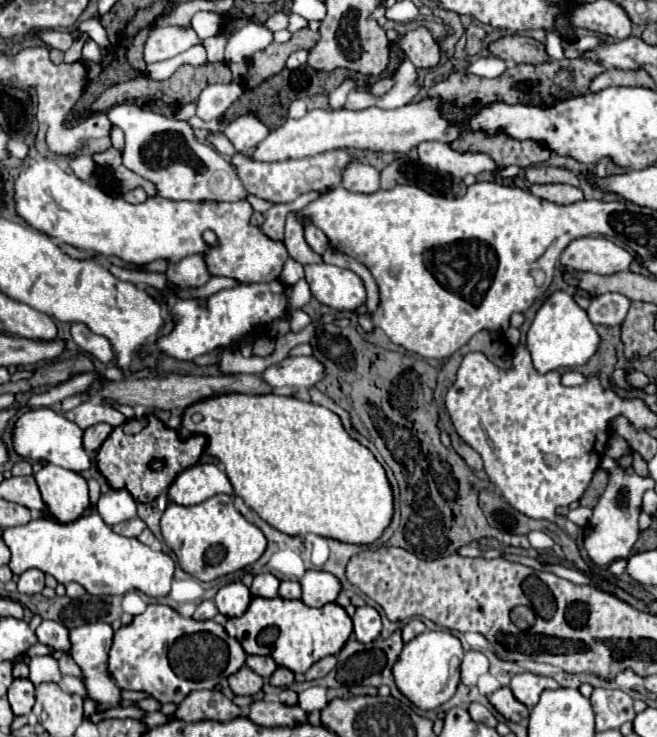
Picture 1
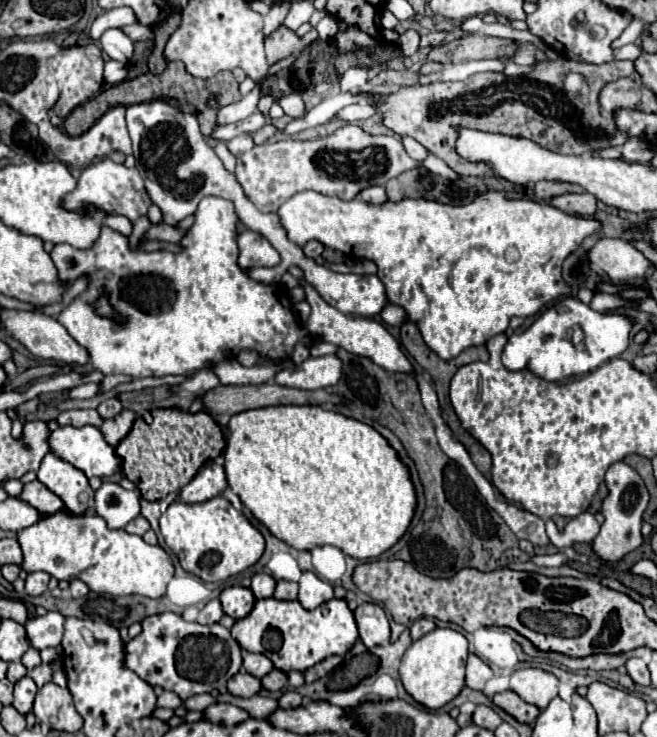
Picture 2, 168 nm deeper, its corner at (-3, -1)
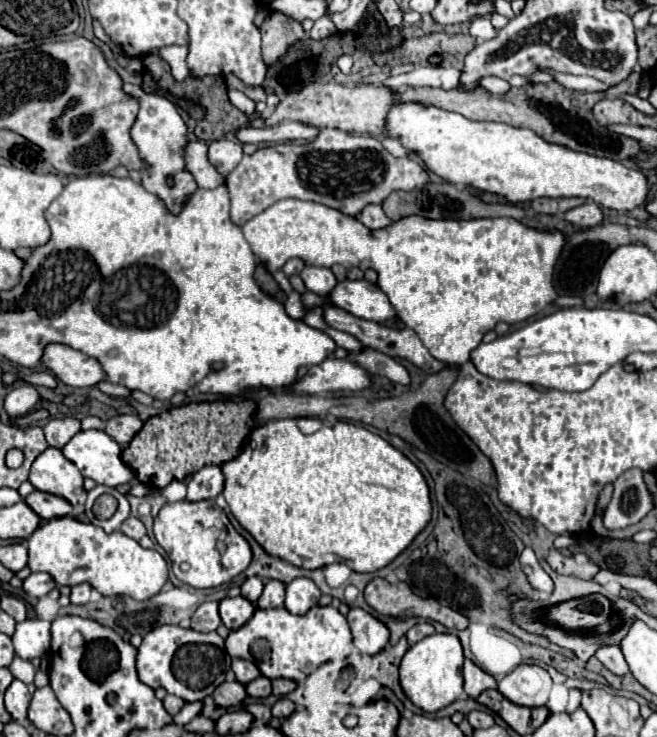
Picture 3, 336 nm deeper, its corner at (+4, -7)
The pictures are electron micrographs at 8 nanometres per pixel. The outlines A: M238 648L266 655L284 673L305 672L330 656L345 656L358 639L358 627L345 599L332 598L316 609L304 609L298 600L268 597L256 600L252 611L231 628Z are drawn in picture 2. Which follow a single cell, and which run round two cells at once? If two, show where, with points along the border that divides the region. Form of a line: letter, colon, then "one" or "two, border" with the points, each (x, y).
A: one

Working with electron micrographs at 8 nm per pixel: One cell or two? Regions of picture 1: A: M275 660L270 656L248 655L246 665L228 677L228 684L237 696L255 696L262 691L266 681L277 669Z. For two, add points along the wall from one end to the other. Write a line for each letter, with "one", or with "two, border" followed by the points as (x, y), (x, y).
A: two, border (246, 665), (256, 672), (265, 681)

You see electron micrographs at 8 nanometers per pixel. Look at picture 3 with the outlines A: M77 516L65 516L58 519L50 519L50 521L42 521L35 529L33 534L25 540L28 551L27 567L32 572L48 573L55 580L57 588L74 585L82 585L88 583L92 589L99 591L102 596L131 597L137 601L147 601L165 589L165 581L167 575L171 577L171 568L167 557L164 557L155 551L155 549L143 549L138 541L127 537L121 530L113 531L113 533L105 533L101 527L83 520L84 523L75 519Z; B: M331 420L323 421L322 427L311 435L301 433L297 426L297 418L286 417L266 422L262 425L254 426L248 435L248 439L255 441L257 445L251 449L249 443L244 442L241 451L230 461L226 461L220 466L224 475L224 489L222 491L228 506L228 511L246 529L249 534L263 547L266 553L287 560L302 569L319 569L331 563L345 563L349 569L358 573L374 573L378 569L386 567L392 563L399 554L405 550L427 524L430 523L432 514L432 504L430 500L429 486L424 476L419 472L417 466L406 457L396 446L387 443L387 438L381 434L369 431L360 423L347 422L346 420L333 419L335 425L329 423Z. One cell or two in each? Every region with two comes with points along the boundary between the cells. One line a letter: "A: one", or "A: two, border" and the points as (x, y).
A: one
B: one

